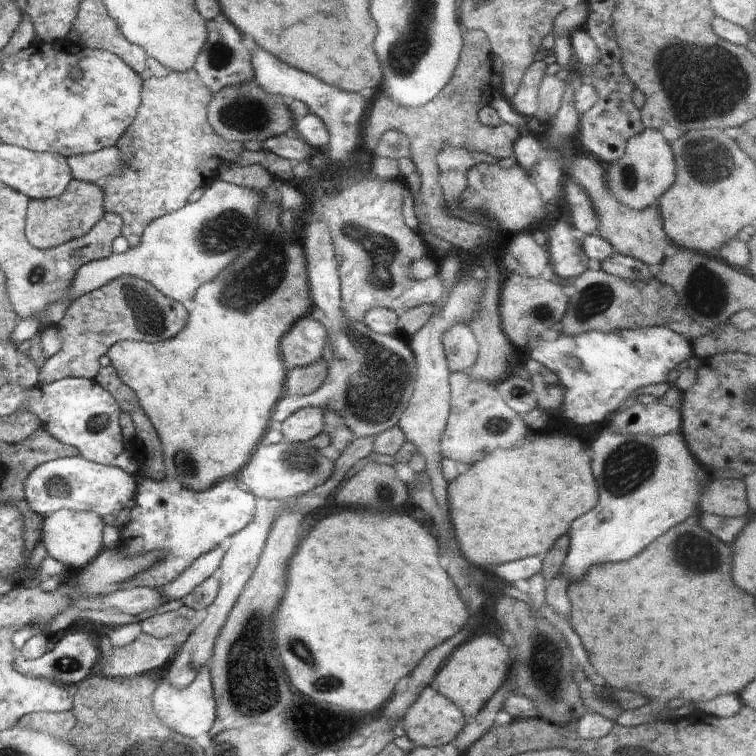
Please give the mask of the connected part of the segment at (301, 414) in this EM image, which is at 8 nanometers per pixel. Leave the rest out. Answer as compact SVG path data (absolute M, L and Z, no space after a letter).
M306 406L294 414L290 414L282 422L282 434L296 442L308 442L324 432L323 411L314 406Z

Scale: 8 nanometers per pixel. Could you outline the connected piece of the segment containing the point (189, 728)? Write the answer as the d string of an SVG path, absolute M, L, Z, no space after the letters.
M206 668L200 669L199 675L194 679L194 684L190 684L190 688L186 688L186 690L172 690L172 686L168 684L166 678L158 683L158 688L154 692L154 710L156 710L158 718L162 720L162 724L170 726L172 730L176 730L184 736L194 736L194 738L206 734L212 728L212 722L216 716L216 702L214 702L214 694L212 694L210 674Z

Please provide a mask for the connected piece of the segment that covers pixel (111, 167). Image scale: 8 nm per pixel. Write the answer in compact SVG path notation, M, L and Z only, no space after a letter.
M106 148L94 154L84 154L84 156L72 156L68 158L68 166L72 170L72 176L76 180L86 180L86 182L98 182L106 178L108 174L116 174L122 164L122 152L118 148Z

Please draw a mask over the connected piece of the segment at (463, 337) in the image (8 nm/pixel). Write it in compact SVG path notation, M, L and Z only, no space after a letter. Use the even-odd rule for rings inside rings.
M464 324L451 325L442 335L442 346L451 374L466 370L478 358L479 344L476 336Z

